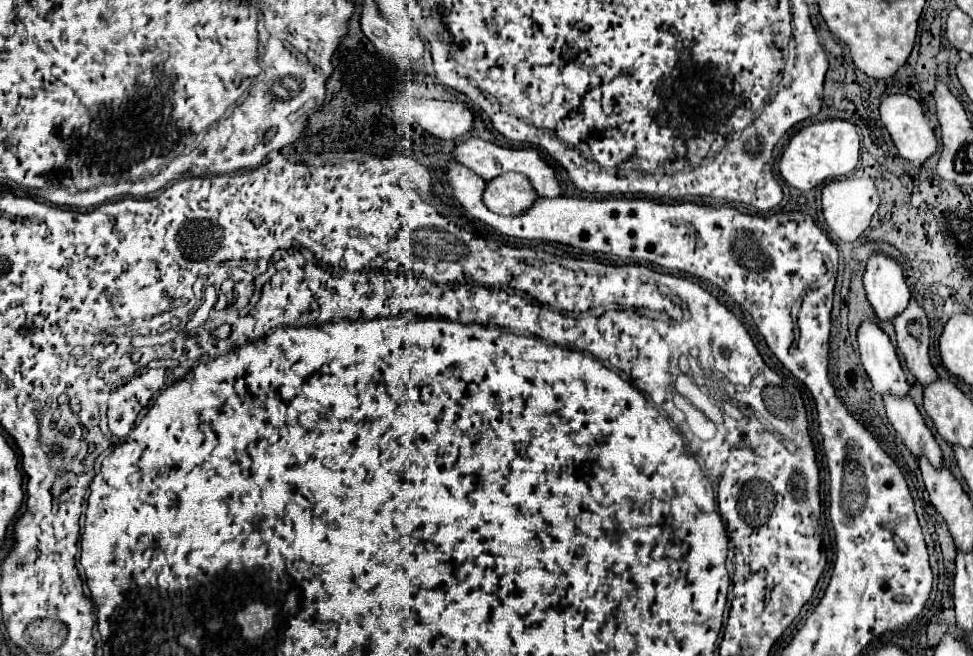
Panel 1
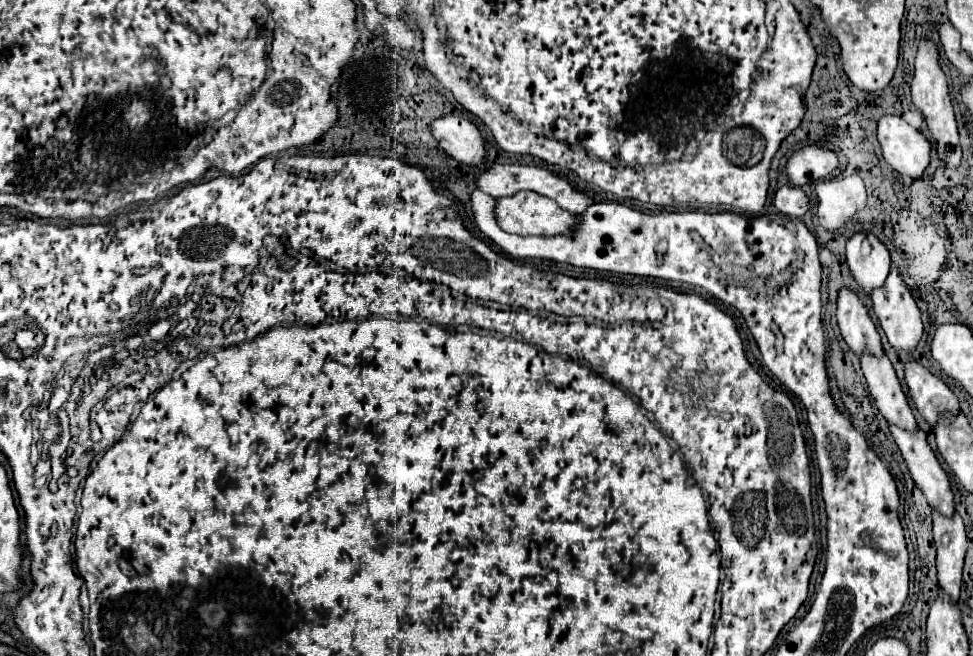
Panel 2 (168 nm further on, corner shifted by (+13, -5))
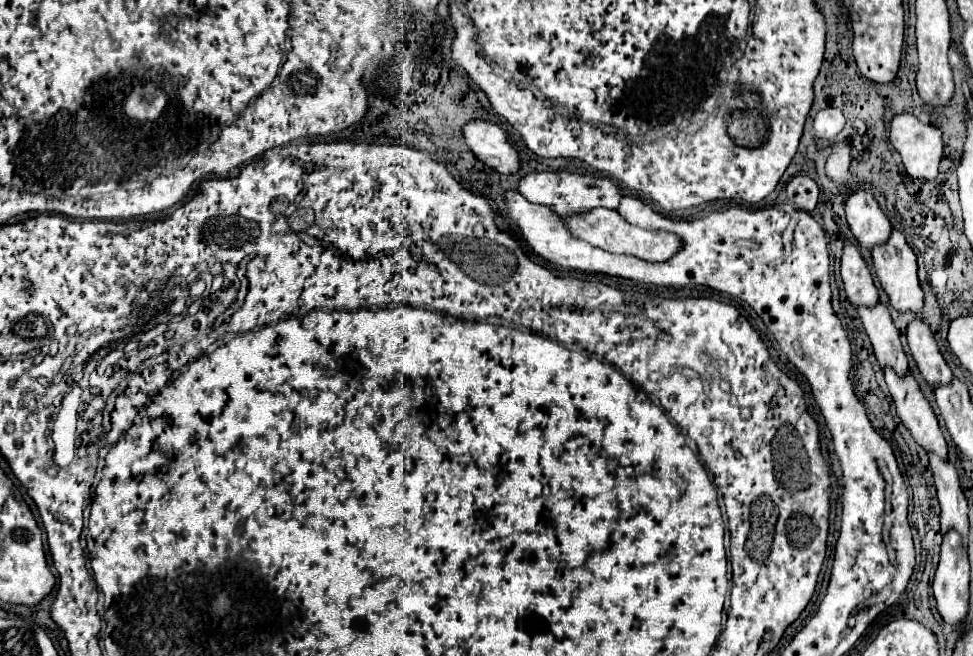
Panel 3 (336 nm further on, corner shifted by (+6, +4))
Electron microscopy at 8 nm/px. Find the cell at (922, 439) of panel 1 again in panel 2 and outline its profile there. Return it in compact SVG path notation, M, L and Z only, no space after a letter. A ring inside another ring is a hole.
M862 354L862 372L868 382L870 394L876 400L878 410L882 416L896 426L902 426L904 430L914 430L916 420L908 406L906 394L902 392L902 386L896 378L896 372L892 368L892 362L886 354L874 356L874 354Z

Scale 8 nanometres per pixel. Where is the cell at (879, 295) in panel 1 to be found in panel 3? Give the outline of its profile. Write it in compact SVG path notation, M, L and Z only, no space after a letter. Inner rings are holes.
M857 191L849 195L845 201L845 213L851 233L867 251L873 251L877 245L885 245L885 241L889 241L893 227L871 191Z

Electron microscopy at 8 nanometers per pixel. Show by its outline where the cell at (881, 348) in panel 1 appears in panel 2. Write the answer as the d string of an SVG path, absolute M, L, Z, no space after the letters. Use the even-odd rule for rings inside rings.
M846 286L838 292L836 318L846 344L858 356L862 356L864 348L868 348L872 354L882 354L880 334L868 314L868 308L860 300L860 296Z

